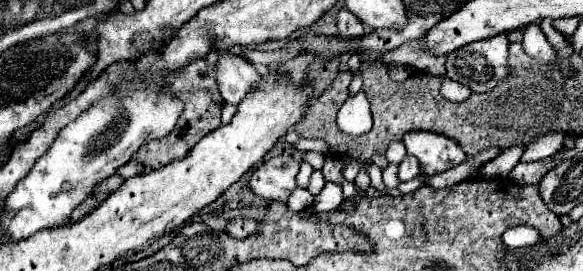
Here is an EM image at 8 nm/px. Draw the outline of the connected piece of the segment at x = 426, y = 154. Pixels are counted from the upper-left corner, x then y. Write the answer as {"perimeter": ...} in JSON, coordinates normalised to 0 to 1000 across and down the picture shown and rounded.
{"perimeter":[[[703,487],[693,509],[700,568],[714,576],[727,642],[744,649],[796,598],[796,554],[765,502],[744,487]]]}

